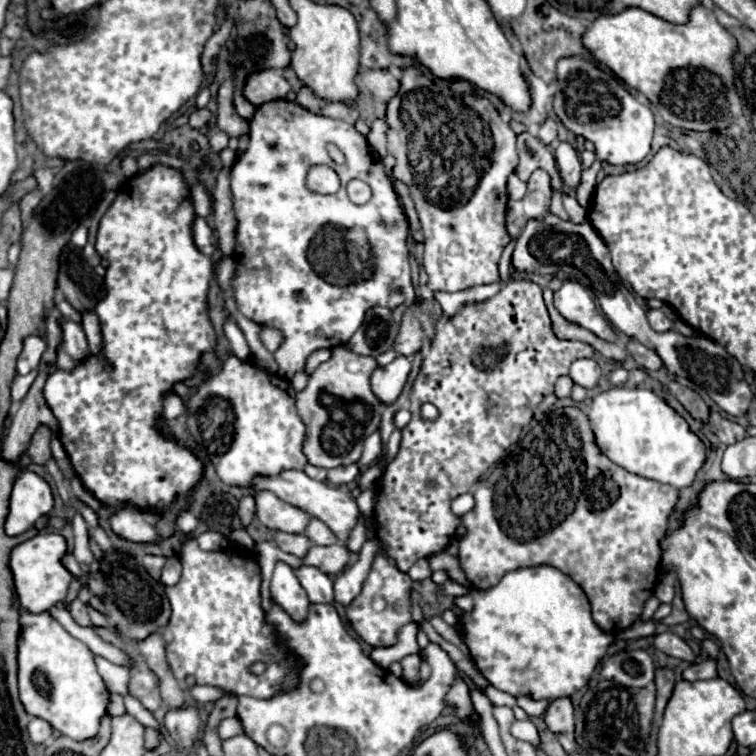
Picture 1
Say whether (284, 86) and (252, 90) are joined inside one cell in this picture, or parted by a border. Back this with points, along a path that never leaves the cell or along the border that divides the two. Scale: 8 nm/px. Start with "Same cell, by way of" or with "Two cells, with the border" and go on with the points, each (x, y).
Same cell, by way of (268, 92)

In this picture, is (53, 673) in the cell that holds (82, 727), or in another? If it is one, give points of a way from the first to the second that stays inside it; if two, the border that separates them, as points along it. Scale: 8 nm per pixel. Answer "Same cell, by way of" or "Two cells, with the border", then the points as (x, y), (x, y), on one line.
Same cell, by way of (75, 714)

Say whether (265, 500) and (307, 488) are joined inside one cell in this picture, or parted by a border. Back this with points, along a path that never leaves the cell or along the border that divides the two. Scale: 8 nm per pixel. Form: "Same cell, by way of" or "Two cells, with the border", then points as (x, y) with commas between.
Two cells, with the border (254, 492), (261, 490), (272, 491), (282, 501), (303, 509), (306, 513), (310, 513), (313, 518)

